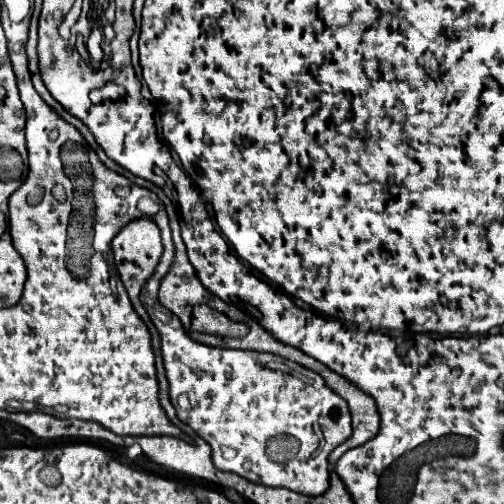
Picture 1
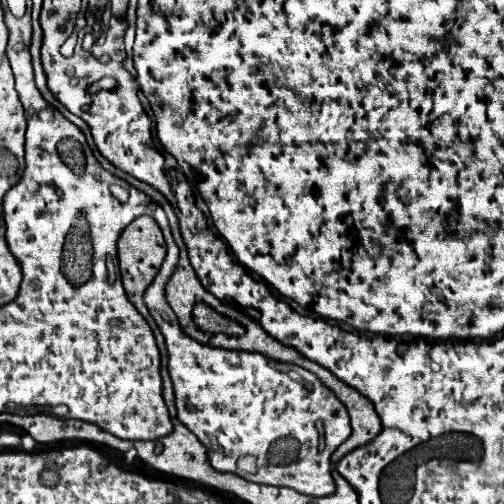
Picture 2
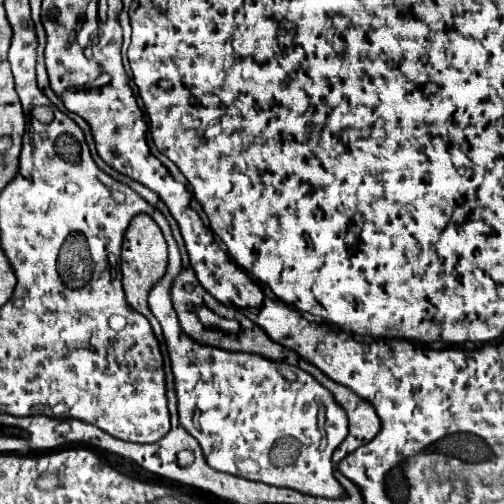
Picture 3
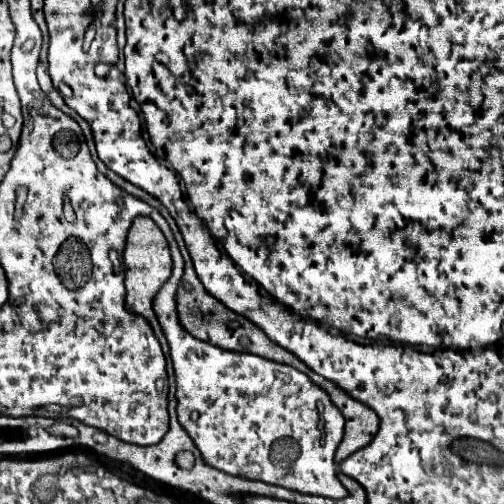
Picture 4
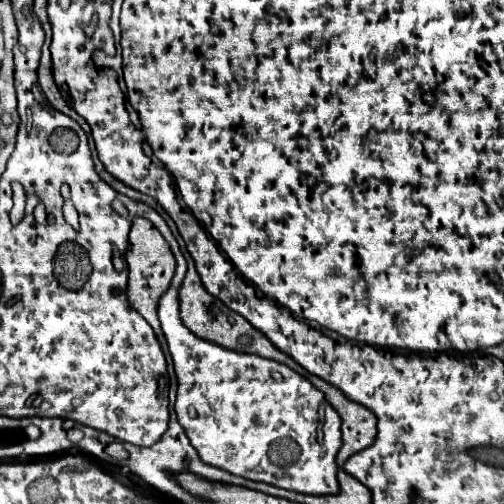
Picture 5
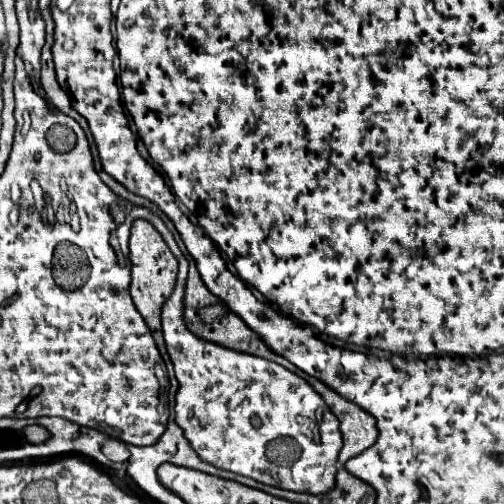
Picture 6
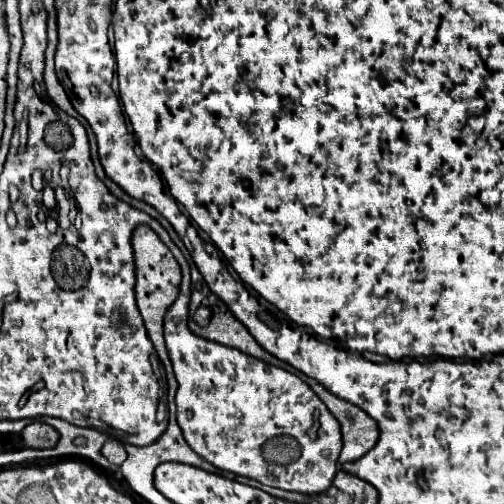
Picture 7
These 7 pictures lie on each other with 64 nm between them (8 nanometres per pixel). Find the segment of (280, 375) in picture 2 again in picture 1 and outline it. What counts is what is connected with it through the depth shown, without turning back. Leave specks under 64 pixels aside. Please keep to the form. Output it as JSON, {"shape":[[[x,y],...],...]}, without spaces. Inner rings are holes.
{"shape":[[[152,276],[142,288],[140,300],[160,334],[162,360],[170,386],[168,394],[172,406],[176,408],[176,416],[212,446],[214,466],[224,472],[234,472],[250,482],[260,482],[264,486],[282,486],[300,494],[318,496],[328,490],[328,454],[352,434],[350,410],[346,400],[340,398],[334,390],[330,390],[320,374],[292,360],[288,360],[286,366],[286,360],[280,356],[264,352],[210,348],[192,340],[180,324],[178,316],[172,316],[172,312],[168,312],[168,308],[164,308],[160,302],[152,304]],[[182,394],[188,398],[190,408],[178,406],[178,398]]]}

